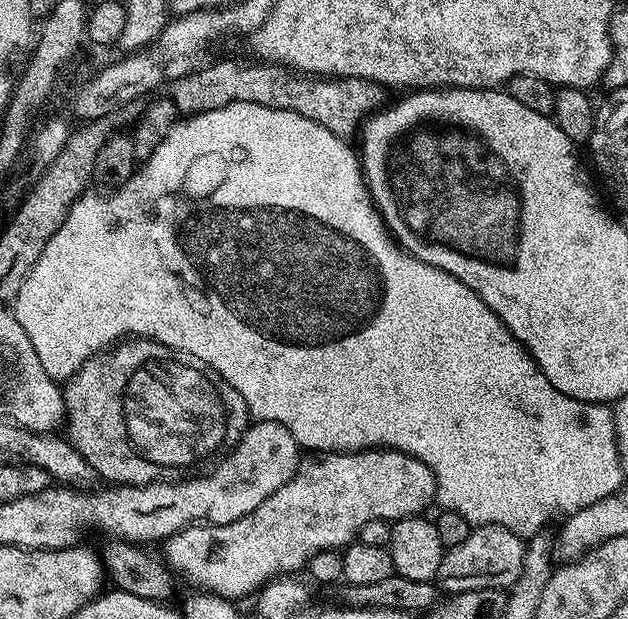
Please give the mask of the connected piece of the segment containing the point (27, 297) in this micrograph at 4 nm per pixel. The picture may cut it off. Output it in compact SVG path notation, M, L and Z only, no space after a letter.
M232 102L214 110L196 112L179 119L174 128L168 130L164 142L160 142L156 146L154 153L129 180L123 180L115 187L118 188L115 192L87 190L78 197L78 201L68 210L60 228L52 234L52 238L48 238L48 246L44 246L44 254L40 254L36 266L32 266L28 278L24 278L16 301L16 315L20 326L24 326L24 334L28 334L28 339L36 349L36 358L40 358L40 366L44 366L44 370L48 370L48 374L53 380L65 382L97 352L105 352L107 348L127 338L155 340L157 344L192 354L196 358L200 358L200 362L208 362L208 366L212 366L212 370L216 370L226 379L226 386L234 388L236 394L240 394L240 398L244 398L246 411L254 420L280 422L292 434L292 438L296 438L299 449L321 454L324 452L360 452L368 448L395 448L397 452L403 452L424 462L428 466L428 470L432 470L436 500L439 505L442 503L441 507L445 511L464 514L464 518L468 518L471 526L479 524L504 526L508 530L512 530L512 534L523 538L538 535L547 527L546 523L557 512L569 514L584 506L592 506L592 502L596 502L601 496L609 496L612 491L612 483L610 484L610 464L612 468L611 409L606 404L585 404L583 400L577 400L556 390L556 386L552 386L552 382L548 382L548 378L544 378L537 362L531 358L522 343L510 333L508 326L504 326L504 322L500 322L498 315L473 290L464 286L464 282L460 282L460 278L456 278L451 272L440 270L428 262L420 262L416 257L409 256L407 252L399 248L390 233L386 231L386 225L382 223L382 217L378 215L378 210L370 198L370 191L366 188L366 179L362 177L359 153L355 149L353 152L346 144L349 143L343 137L332 134L332 130L328 130L300 114L279 108L269 108L256 102Z

